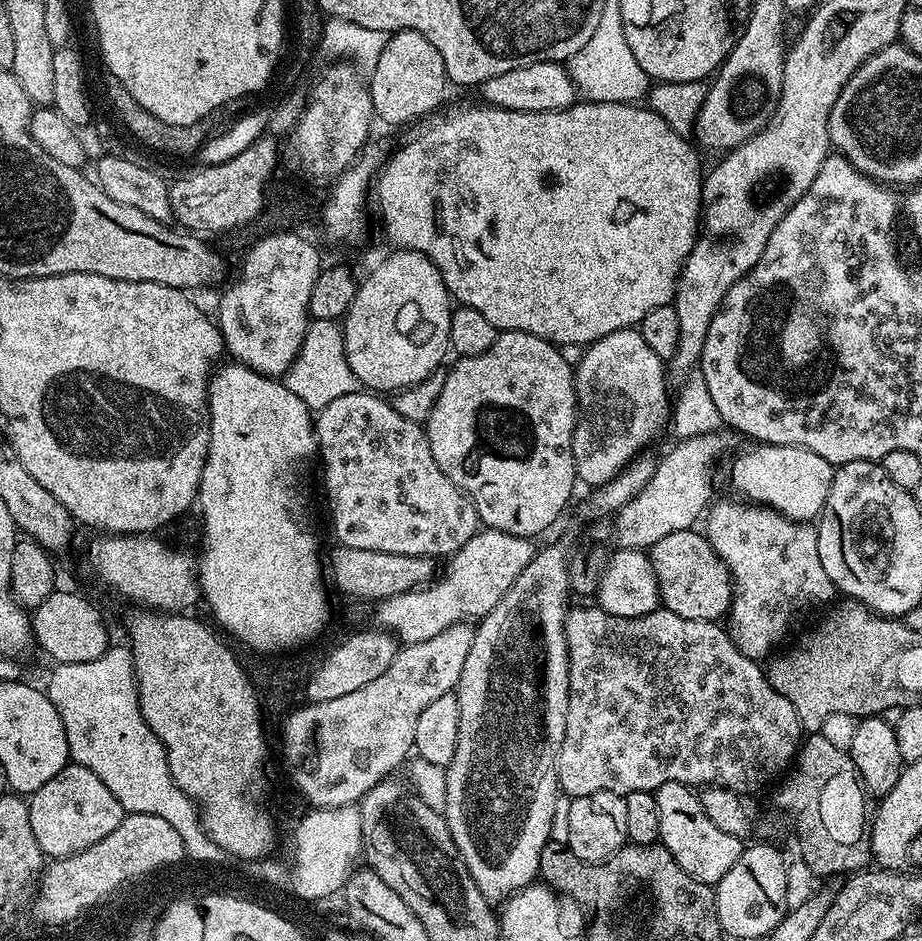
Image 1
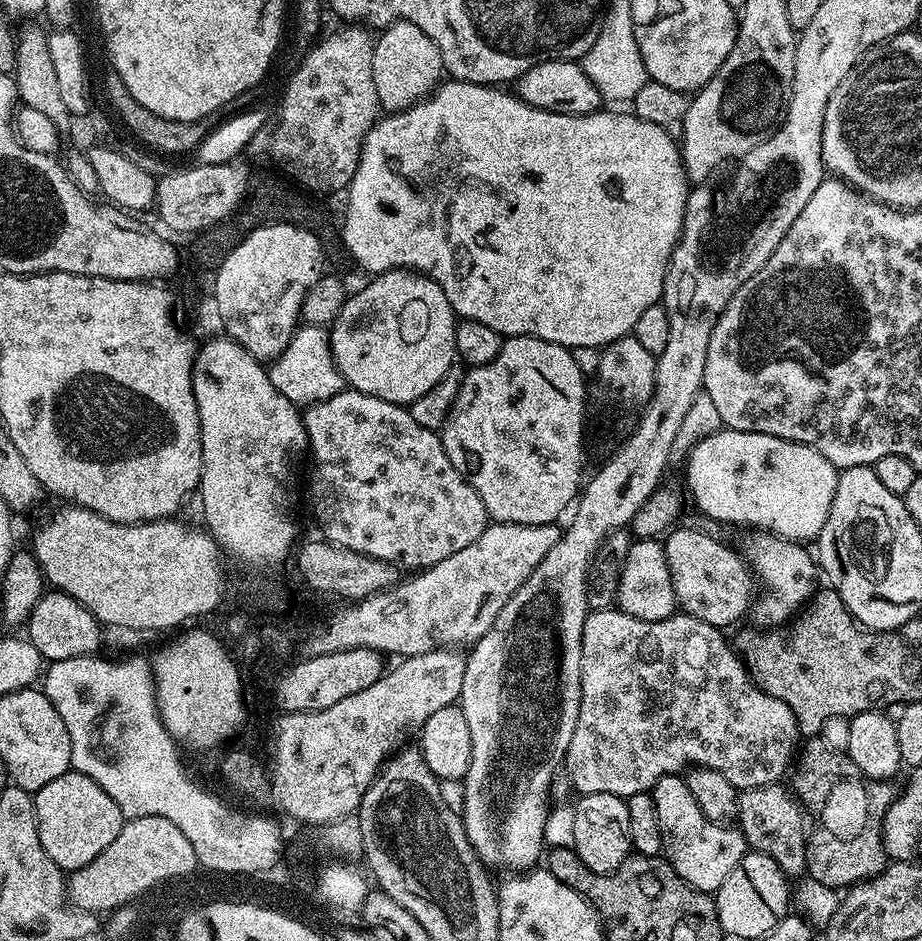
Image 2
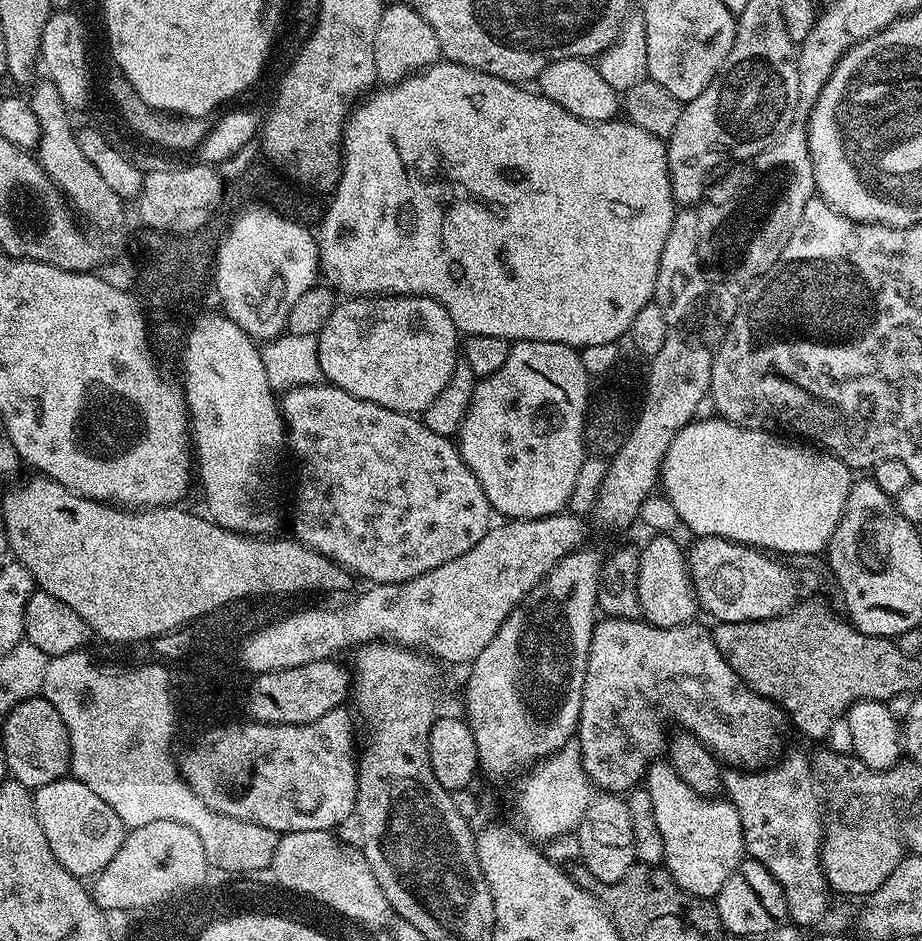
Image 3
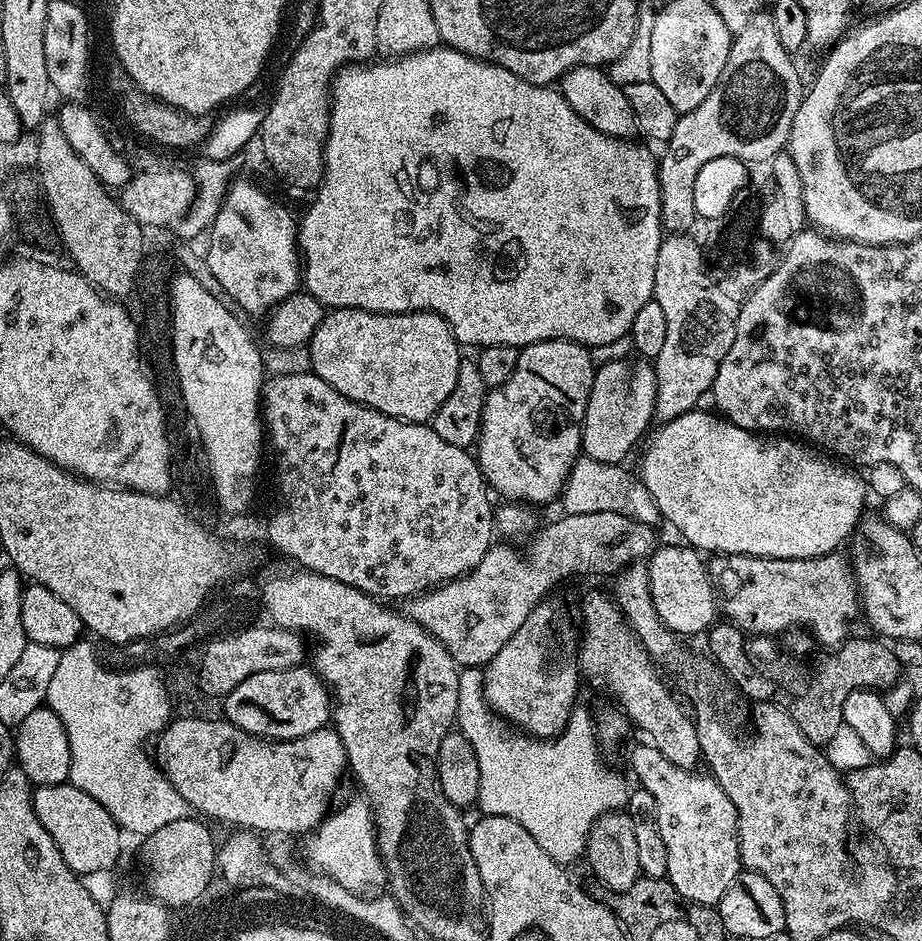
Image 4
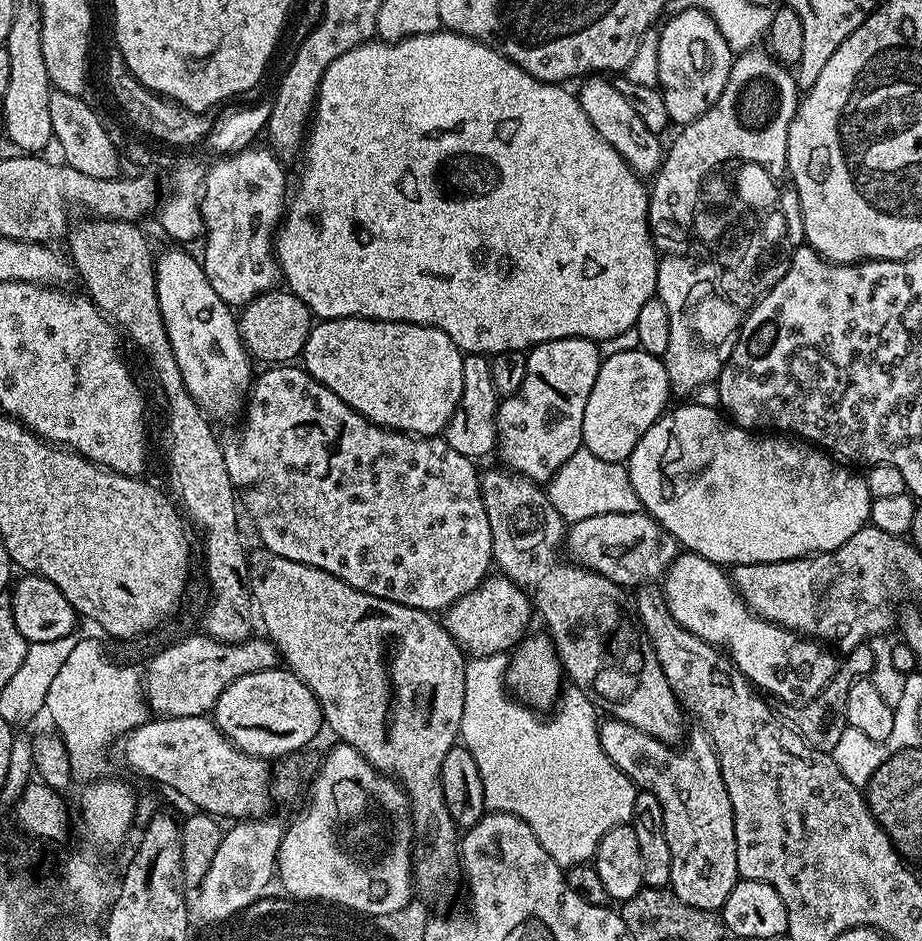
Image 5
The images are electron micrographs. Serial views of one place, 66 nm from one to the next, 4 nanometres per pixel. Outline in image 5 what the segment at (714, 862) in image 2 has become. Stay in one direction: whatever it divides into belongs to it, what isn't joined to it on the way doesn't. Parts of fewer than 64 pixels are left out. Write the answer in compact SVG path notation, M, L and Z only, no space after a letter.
M608 718L605 724L603 721L599 730L600 742L606 746L611 760L631 778L637 789L654 794L654 798L662 802L666 842L670 845L670 858L674 858L674 866L670 870L670 890L679 900L695 908L707 912L723 909L726 898L738 879L738 854L734 842L734 814L730 798L726 794L726 782L722 782L718 754L707 731L699 730L693 736L691 733L682 746L673 746L615 718Z

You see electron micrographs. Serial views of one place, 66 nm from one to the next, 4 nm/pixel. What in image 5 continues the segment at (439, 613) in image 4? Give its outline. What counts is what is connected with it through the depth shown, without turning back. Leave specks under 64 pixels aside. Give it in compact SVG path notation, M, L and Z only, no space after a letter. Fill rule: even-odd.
M641 510L598 514L573 523L566 532L566 552L575 563L610 578L610 582L620 585L621 589L632 590L641 584L659 581L675 562L678 545L655 518ZM492 574L474 590L470 590L470 594L455 600L443 613L442 623L461 649L469 657L475 658L515 649L526 635L524 627L531 616L534 616L534 605L529 593L507 576Z

